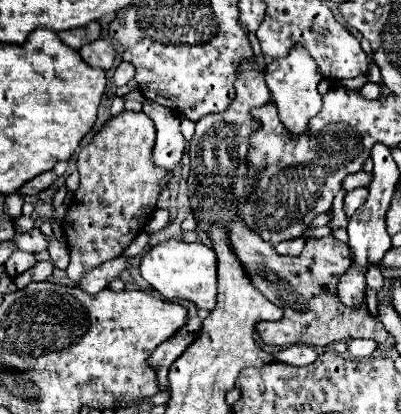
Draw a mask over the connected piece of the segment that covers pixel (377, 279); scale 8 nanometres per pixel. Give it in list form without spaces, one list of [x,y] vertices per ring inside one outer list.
[[[372,266],[372,270],[368,270],[368,286],[370,286],[372,290],[376,290],[376,292],[382,290],[382,286],[384,286],[384,276],[382,276],[382,272],[380,272],[378,266]]]

